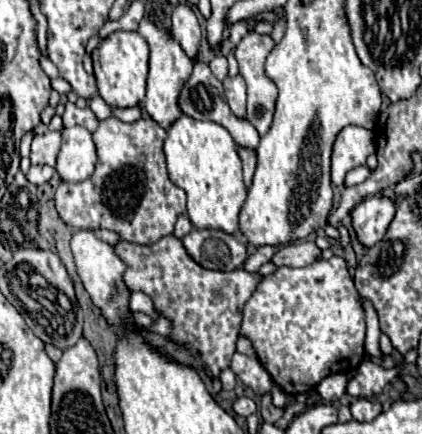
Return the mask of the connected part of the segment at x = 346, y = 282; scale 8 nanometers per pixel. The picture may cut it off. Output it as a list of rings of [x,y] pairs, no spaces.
[[[330,257],[306,267],[280,267],[274,275],[264,277],[254,295],[244,305],[244,321],[240,335],[252,339],[260,363],[270,373],[274,383],[288,395],[298,395],[314,389],[324,377],[356,369],[364,359],[364,311],[358,301],[358,291],[342,257]]]

